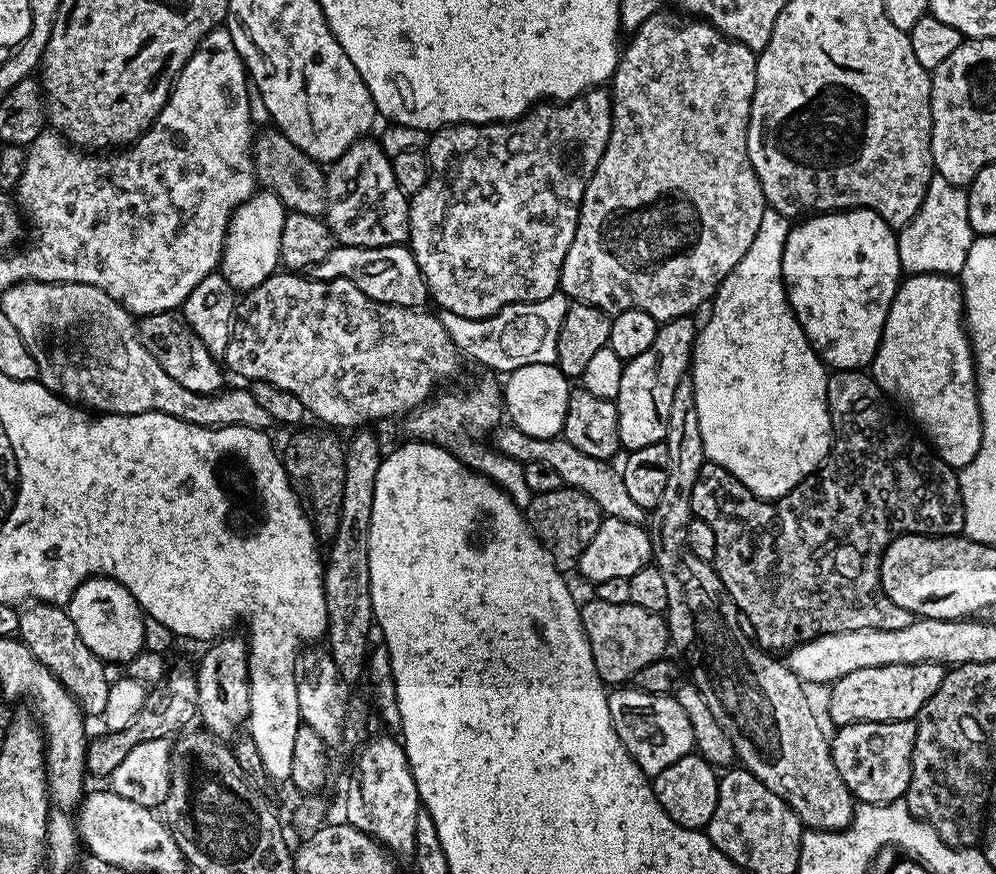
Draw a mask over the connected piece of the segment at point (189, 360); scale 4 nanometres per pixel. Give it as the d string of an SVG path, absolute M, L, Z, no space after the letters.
M171 311L155 312L149 316L139 317L138 331L146 350L154 354L162 370L166 370L166 374L170 374L170 378L174 378L178 386L186 386L186 390L194 390L194 394L203 396L210 396L221 391L223 384L220 383L223 382L225 373L217 357L212 356L210 350L206 350L206 346L202 346L198 334L194 334L194 330L184 320L183 315Z

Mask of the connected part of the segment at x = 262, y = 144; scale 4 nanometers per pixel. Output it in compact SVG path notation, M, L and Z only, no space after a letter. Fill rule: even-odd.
M261 131L252 142L252 165L257 185L265 192L274 193L288 212L323 217L328 211L328 177L321 161L310 158L294 146L284 132L268 131Z

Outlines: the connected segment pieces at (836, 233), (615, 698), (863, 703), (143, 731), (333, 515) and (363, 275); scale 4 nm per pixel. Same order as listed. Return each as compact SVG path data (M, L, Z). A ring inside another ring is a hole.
M849 208L843 212L821 212L809 215L799 222L793 223L788 229L786 246L782 250L782 278L784 287L788 290L788 301L792 307L792 313L798 318L810 346L816 355L824 361L825 365L832 370L864 370L871 365L876 356L876 351L882 338L882 330L886 326L886 318L890 314L890 306L894 302L897 290L902 283L902 269L898 258L897 233L882 217L869 208Z
M616 686L608 692L610 718L622 746L649 777L655 778L666 766L674 766L678 758L689 755L696 747L694 730L686 710L678 706L675 695L655 696L635 686Z
M895 664L874 666L866 670L854 670L831 685L828 696L828 716L833 725L861 724L862 722L894 722L895 720L916 720L922 706L942 686L943 664Z
M176 664L167 669L166 679L159 686L149 691L148 698L144 703L144 709L126 726L126 730L117 732L105 731L104 736L92 736L88 742L88 749L84 755L84 766L89 777L111 777L112 772L134 746L142 742L154 742L154 738L167 740L183 733L189 727L191 720L197 719L198 713L198 686L196 685L196 673L193 665ZM176 732L176 733L175 733Z
M320 430L324 432L300 432L297 434L296 437L293 438L292 444L288 444L285 448L282 448L282 459L284 462L284 468L288 471L288 476L292 480L293 485L298 489L310 515L312 518L312 526L316 529L316 535L319 537L321 541L328 542L331 541L332 535L336 533L338 530L338 518L340 517L340 511L342 510L342 482L346 482L346 466L344 465L344 453L346 451L345 445L342 443L340 444L340 440L333 434L331 431L328 430Z
M340 244L310 269L313 280L349 280L370 298L383 304L400 304L403 308L420 308L429 303L428 283L414 258L411 247L404 244L381 248L359 248Z

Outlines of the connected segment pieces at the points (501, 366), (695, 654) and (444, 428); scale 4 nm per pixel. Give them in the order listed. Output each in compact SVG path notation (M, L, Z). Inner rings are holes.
M558 290L550 298L539 302L507 304L486 318L462 318L462 314L447 313L444 329L467 359L469 356L493 368L493 373L509 374L530 363L556 363L556 339L560 333L560 322L569 307L568 297Z
M684 379L674 390L674 402L670 406L670 422L663 440L670 454L668 473L666 474L666 491L662 493L662 502L654 509L656 521L650 524L652 538L652 559L654 567L662 570L662 578L666 581L666 598L668 599L668 634L673 649L684 655L688 663L690 682L706 698L706 706L710 714L726 730L730 742L736 751L735 759L762 786L770 786L778 798L782 798L798 814L800 823L805 829L817 832L838 832L847 828L856 815L857 805L854 803L852 791L842 782L842 774L834 766L832 745L829 733L824 733L812 704L808 701L805 685L789 670L787 663L775 655L769 654L754 643L753 637L746 631L736 603L731 600L726 586L722 586L722 578L718 578L715 567L709 561L697 558L688 548L686 542L686 526L693 519L691 494L698 481L706 457L702 430L698 430L698 410L694 402L694 390L691 379Z
M495 377L482 379L477 388L458 394L446 394L432 406L421 405L403 421L407 437L438 443L460 459L464 465L496 483L521 510L527 509L533 494L526 484L524 465L495 449L479 448L478 440L488 435L501 423L504 416L503 391ZM501 418L501 420L500 420Z

